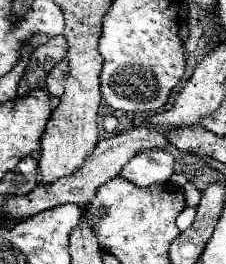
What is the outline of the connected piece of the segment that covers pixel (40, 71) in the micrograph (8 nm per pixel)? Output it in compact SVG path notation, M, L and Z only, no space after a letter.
M62 35L50 39L48 43L40 45L38 49L34 49L32 55L30 55L28 67L26 67L26 71L24 71L24 75L22 75L20 83L18 83L18 95L24 97L32 89L42 87L48 71L58 61L62 61L62 57L66 57L66 39Z

